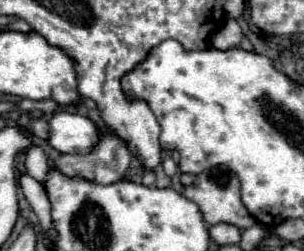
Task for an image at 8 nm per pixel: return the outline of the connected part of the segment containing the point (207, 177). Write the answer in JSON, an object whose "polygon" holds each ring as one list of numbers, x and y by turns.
{"polygon":[[218,166,218,168,212,168,212,170,198,174,194,178,194,184,186,186,184,196,200,208,204,222,210,224,210,226,226,222,226,224,234,224,240,230,244,230,244,228,250,228,250,226,256,224,256,220,252,218,252,214,244,208,244,204,240,200,240,180,238,180,238,176,226,166]]}

